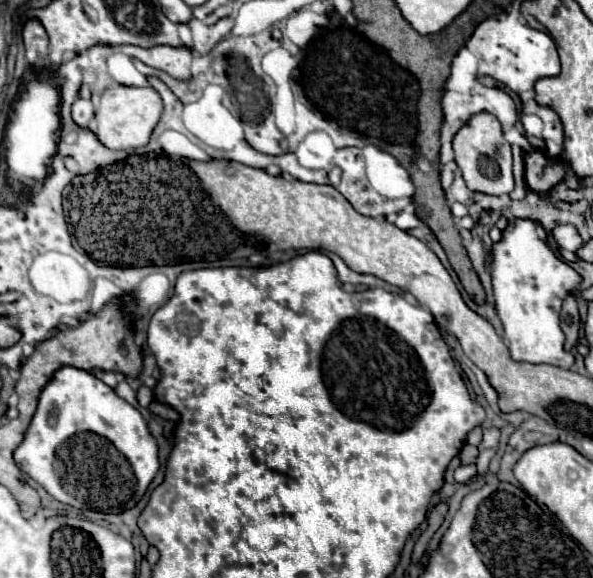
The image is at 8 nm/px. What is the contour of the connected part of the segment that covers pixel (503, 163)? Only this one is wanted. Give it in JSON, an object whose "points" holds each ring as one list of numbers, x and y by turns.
{"points":[[490,113,474,115,452,141,456,163,462,171,462,177,472,191,480,191,486,195,508,195,514,189,512,175,512,149,510,143,502,135,500,121]]}

